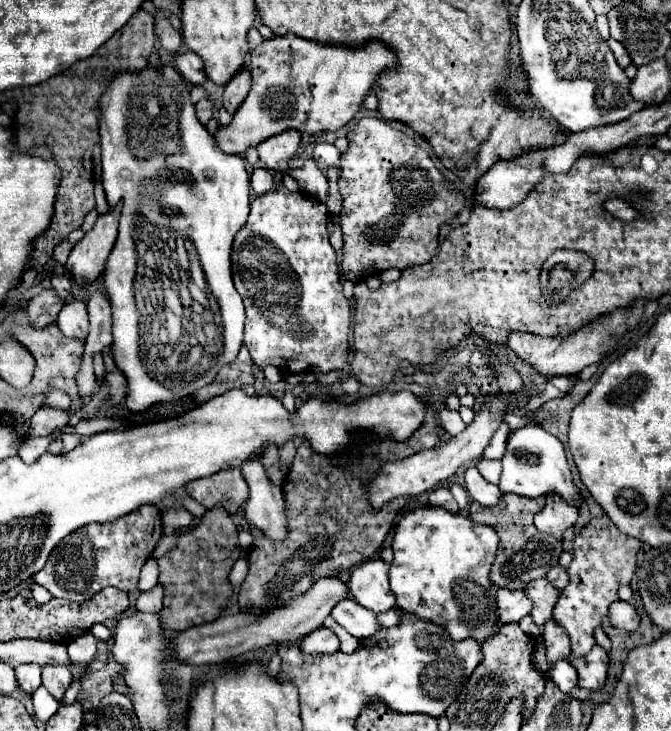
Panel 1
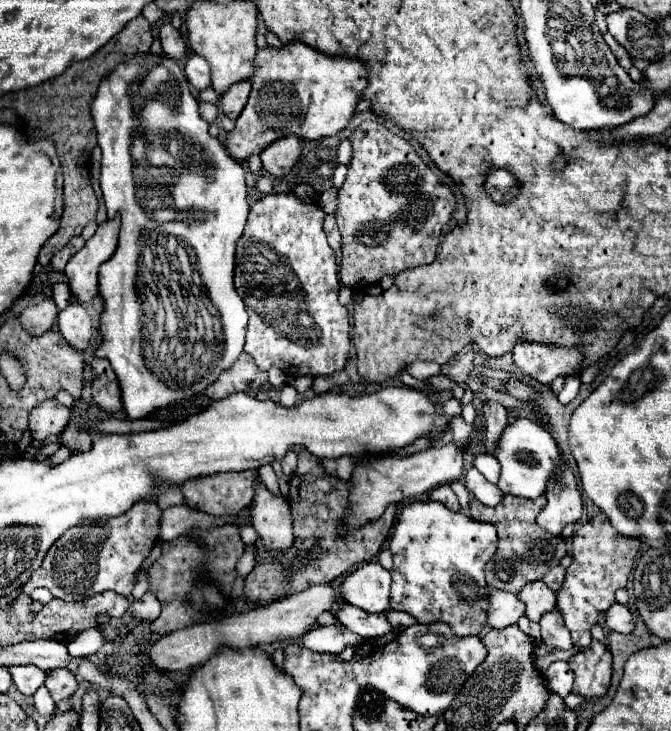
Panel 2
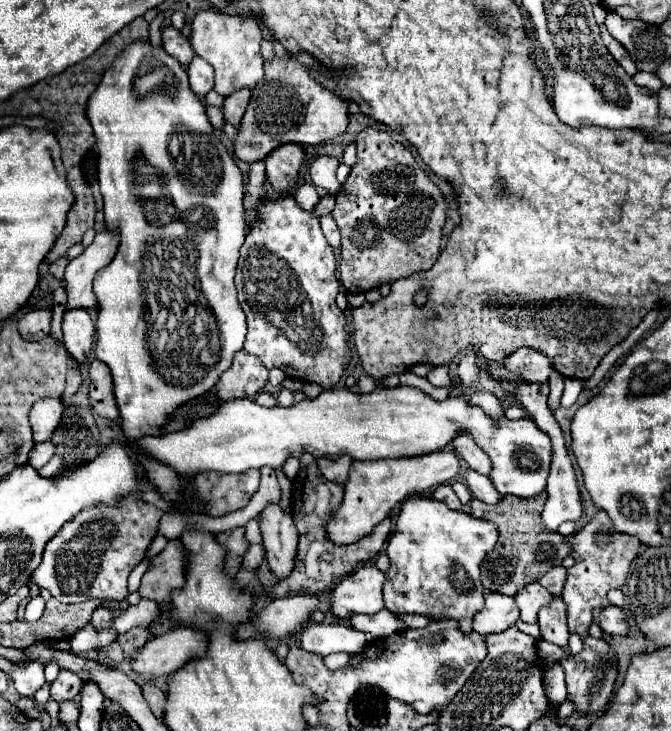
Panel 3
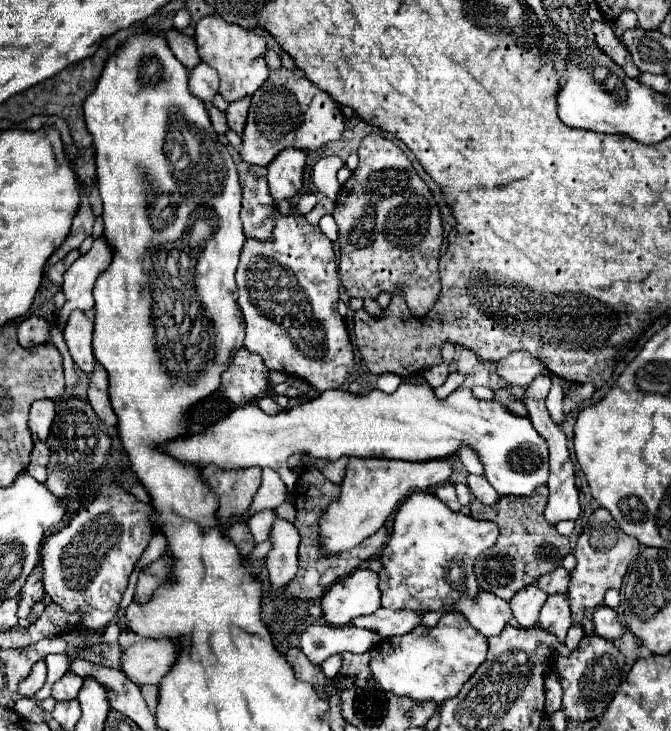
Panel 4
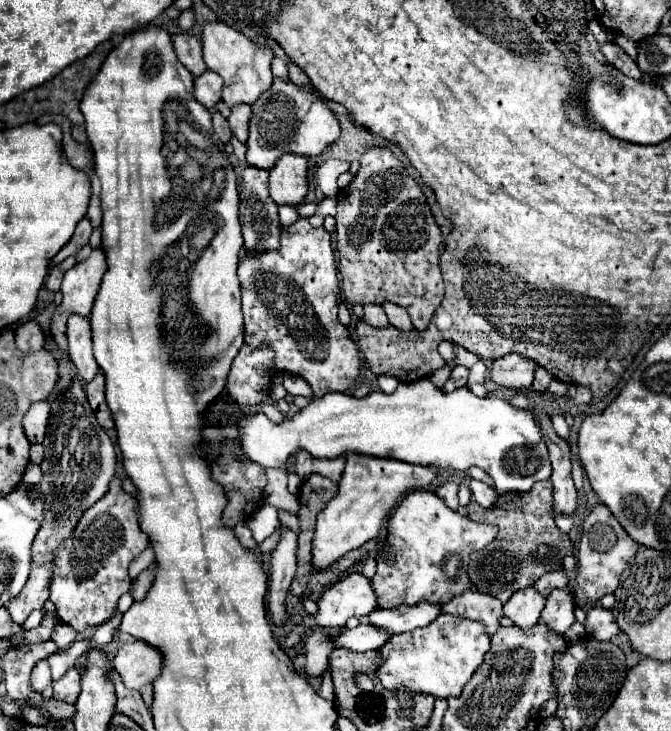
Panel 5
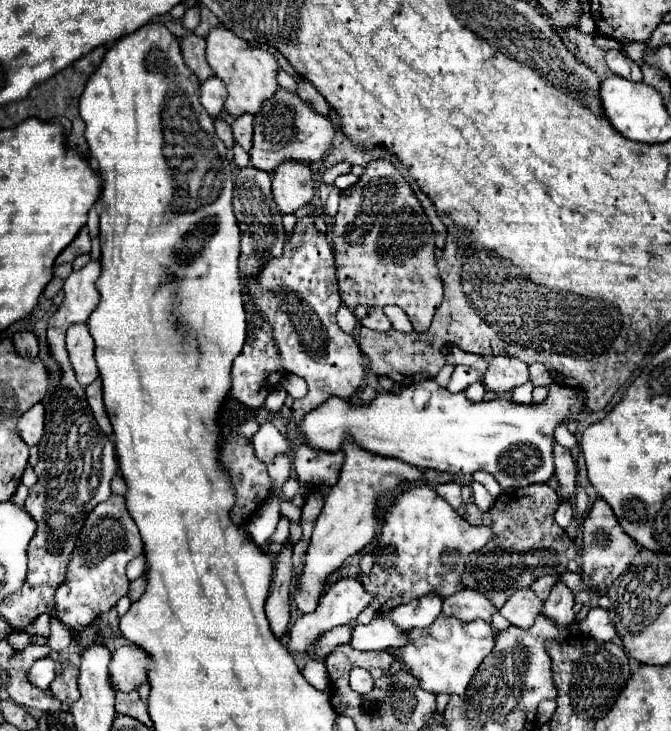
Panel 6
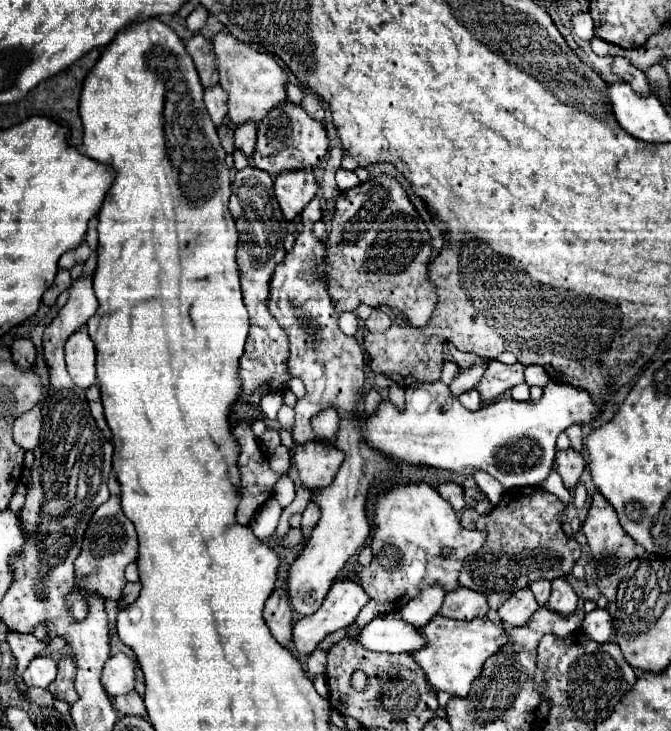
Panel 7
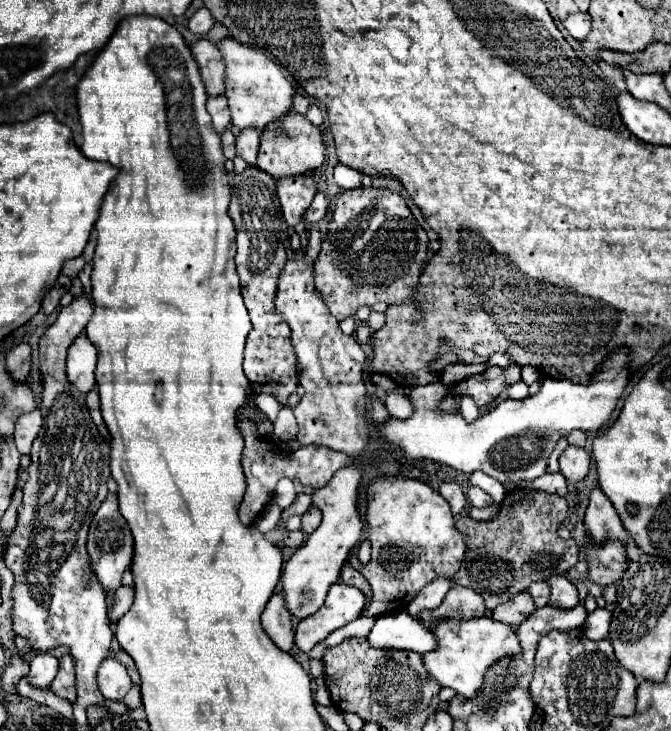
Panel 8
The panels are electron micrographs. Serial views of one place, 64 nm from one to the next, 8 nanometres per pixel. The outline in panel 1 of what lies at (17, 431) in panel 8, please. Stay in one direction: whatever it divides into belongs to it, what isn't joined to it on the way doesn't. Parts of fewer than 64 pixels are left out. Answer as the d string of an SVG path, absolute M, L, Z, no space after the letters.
M40 408L32 418L30 418L30 436L50 436L52 430L62 428L68 422L68 416L64 410L56 408Z

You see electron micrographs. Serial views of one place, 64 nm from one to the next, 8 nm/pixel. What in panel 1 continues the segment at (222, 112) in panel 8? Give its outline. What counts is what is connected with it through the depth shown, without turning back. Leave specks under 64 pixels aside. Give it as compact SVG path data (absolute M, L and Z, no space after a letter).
M190 50L174 54L174 56L172 56L172 64L174 64L174 68L182 74L182 78L188 80L190 84L202 84L204 78L206 78L204 64L202 64L200 56L196 56L196 54L190 52Z

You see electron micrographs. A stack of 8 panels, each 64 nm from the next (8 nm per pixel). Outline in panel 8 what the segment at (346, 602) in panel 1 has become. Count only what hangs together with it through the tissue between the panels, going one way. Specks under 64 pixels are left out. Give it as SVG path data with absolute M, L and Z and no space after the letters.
M436 578L432 584L428 584L428 586L408 604L410 616L416 618L416 620L420 620L420 612L422 612L422 610L434 610L434 608L438 608L450 588L452 588L452 584L448 584L446 578Z

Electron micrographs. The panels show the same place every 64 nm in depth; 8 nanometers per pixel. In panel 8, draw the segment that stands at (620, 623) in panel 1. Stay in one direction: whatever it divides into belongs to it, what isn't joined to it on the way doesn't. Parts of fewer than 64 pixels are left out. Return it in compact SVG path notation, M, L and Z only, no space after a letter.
M596 608L594 612L588 614L584 622L584 632L590 640L604 640L608 638L608 628L610 628L610 612L606 608Z

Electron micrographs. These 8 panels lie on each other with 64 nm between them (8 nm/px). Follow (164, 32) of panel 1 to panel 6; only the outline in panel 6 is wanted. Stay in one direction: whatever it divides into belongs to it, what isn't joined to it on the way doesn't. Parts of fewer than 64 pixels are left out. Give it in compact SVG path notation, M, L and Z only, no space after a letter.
M188 34L180 38L180 50L182 50L184 62L200 80L206 80L212 76L212 70L204 58L204 48L206 48L206 40L196 34Z

